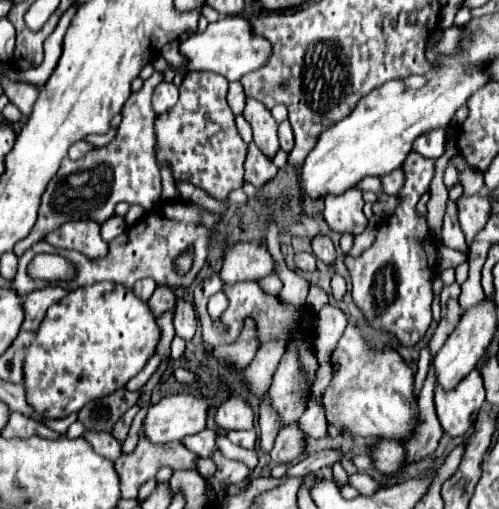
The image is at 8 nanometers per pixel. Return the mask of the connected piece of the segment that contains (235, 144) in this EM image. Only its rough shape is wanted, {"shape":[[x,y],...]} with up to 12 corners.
{"shape":[[190,71],[156,117],[158,161],[226,201],[246,143],[228,81]]}

